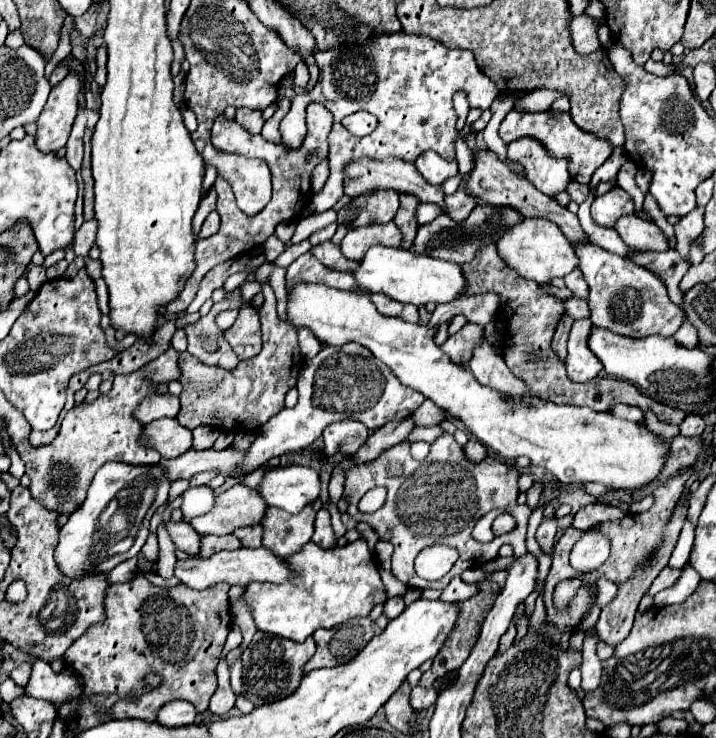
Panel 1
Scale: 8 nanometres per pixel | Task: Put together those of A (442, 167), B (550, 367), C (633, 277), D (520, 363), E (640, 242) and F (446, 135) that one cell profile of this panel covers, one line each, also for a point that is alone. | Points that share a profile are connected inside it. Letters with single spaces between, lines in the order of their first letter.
A
B D
C
E
F

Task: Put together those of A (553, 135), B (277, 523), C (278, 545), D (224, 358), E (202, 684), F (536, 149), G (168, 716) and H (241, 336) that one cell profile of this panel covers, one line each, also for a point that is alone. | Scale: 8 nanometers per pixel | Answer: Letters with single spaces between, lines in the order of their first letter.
A
B C
D
E
F
G
H

